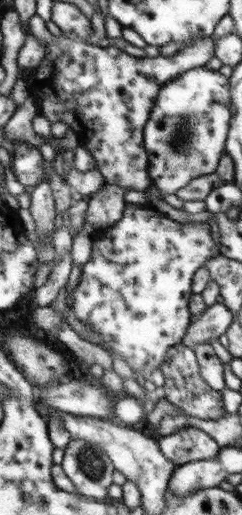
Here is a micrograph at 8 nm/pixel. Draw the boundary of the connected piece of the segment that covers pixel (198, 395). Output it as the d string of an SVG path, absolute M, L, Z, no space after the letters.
M178 344L169 350L165 358L165 365L160 367L164 377L165 398L174 406L184 410L186 415L198 419L218 419L224 415L226 409L221 392L212 389L200 375L199 363L193 346Z

